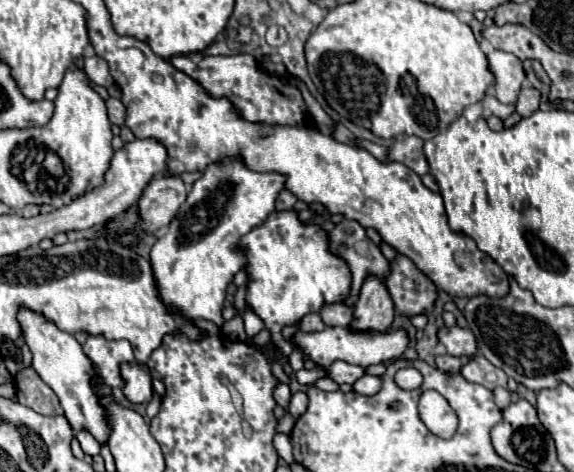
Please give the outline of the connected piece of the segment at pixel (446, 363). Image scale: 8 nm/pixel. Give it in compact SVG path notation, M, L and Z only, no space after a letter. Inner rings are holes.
M451 354L437 356L435 364L437 364L437 368L441 368L445 372L459 372L461 370L461 360L457 356L451 356Z

